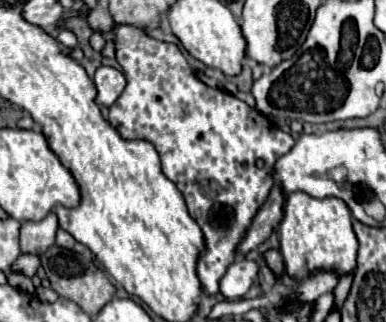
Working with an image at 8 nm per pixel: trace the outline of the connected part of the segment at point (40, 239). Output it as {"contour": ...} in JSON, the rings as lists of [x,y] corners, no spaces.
{"contour":[[[50,212],[46,218],[38,222],[22,222],[22,228],[20,228],[22,254],[42,256],[54,244],[56,230],[58,230],[58,218],[54,212]]]}

